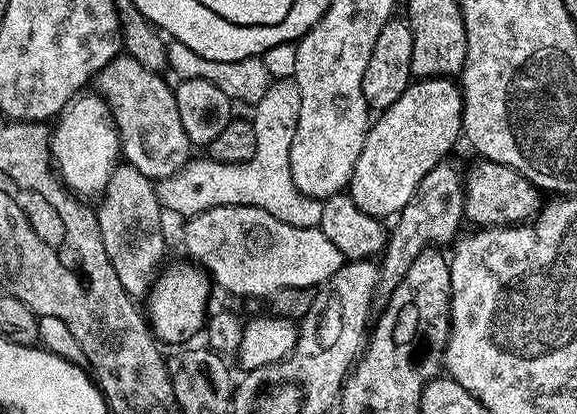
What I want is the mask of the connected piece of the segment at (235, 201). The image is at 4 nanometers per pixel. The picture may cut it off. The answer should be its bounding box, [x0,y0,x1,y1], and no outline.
[154,82,321,227]

